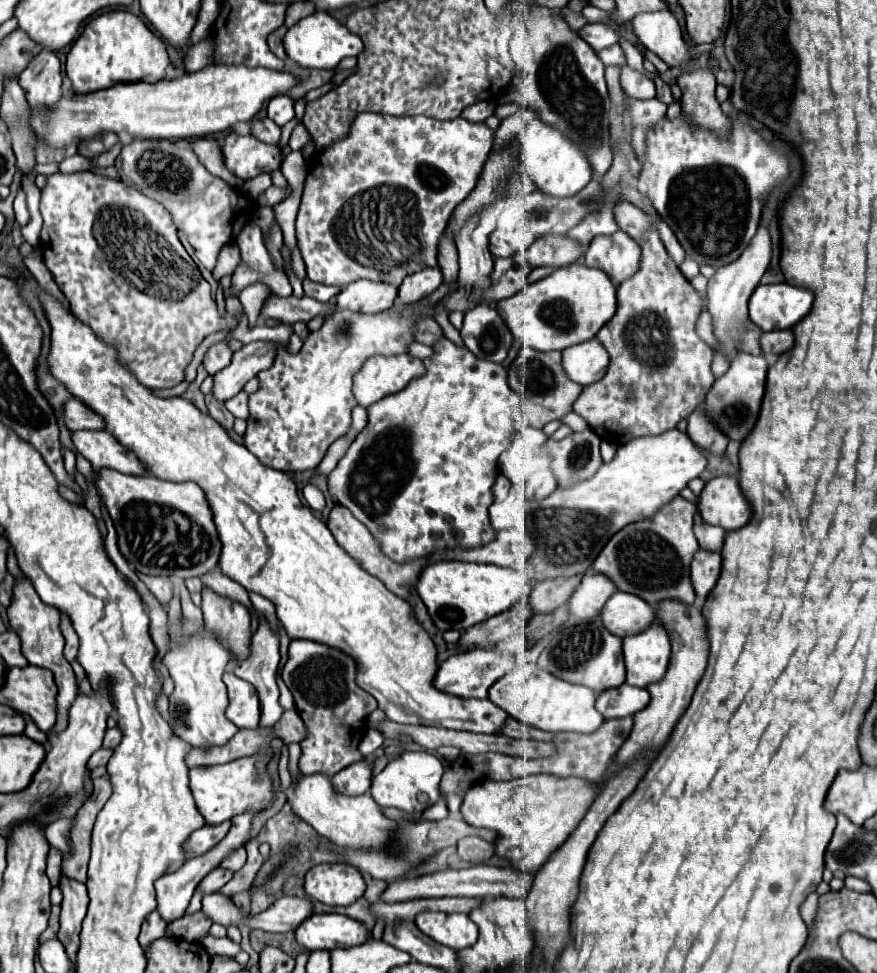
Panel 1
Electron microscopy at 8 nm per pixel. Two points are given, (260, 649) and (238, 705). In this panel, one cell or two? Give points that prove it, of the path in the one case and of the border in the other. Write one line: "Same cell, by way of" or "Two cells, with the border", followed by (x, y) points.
Two cells, with the border (231, 669), (239, 678), (242, 678), (243, 680), (246, 680), (247, 682), (253, 684), (255, 690), (257, 691), (260, 702), (260, 720), (258, 727)

